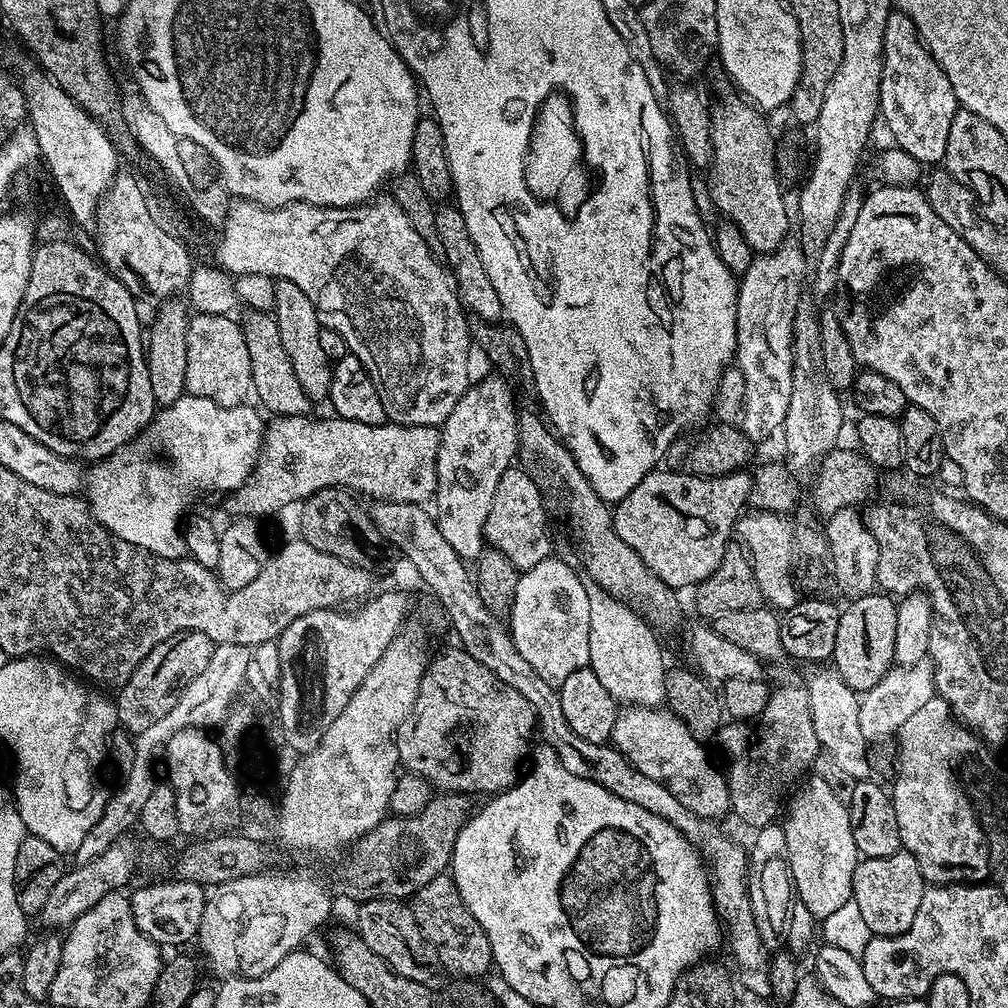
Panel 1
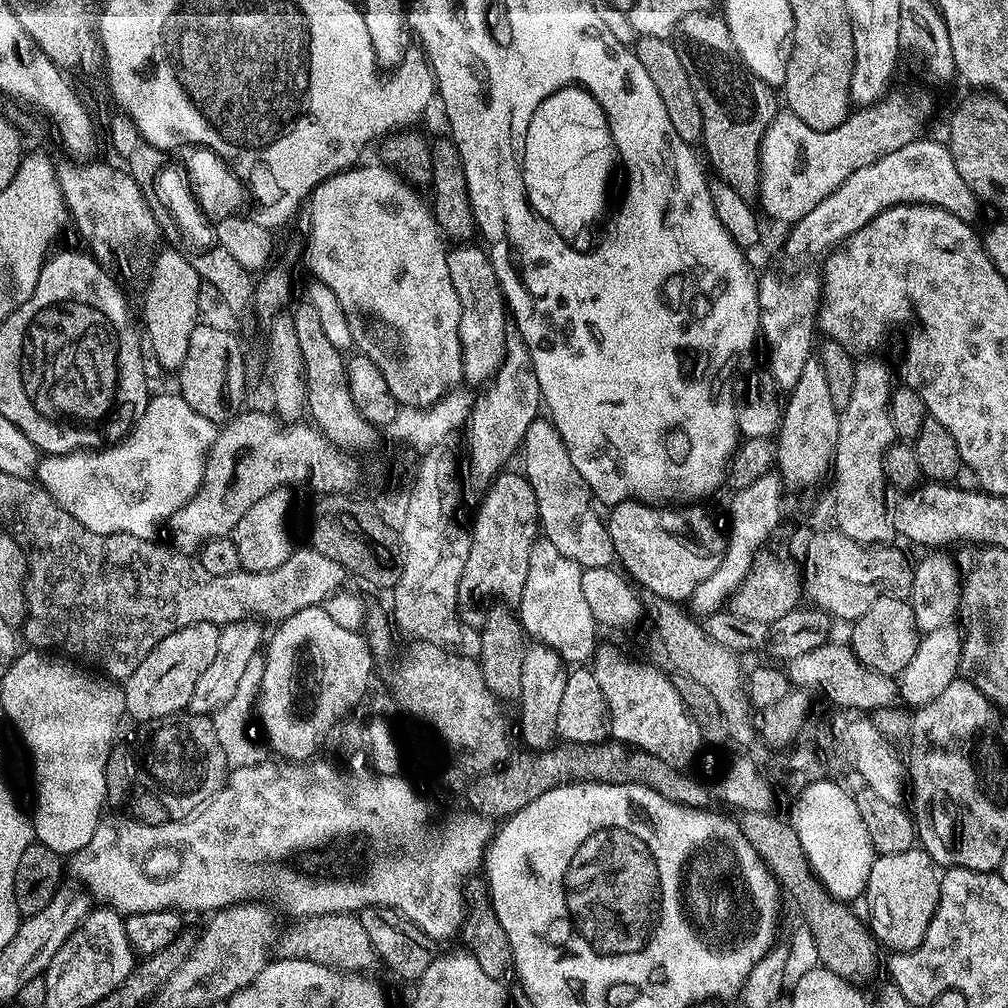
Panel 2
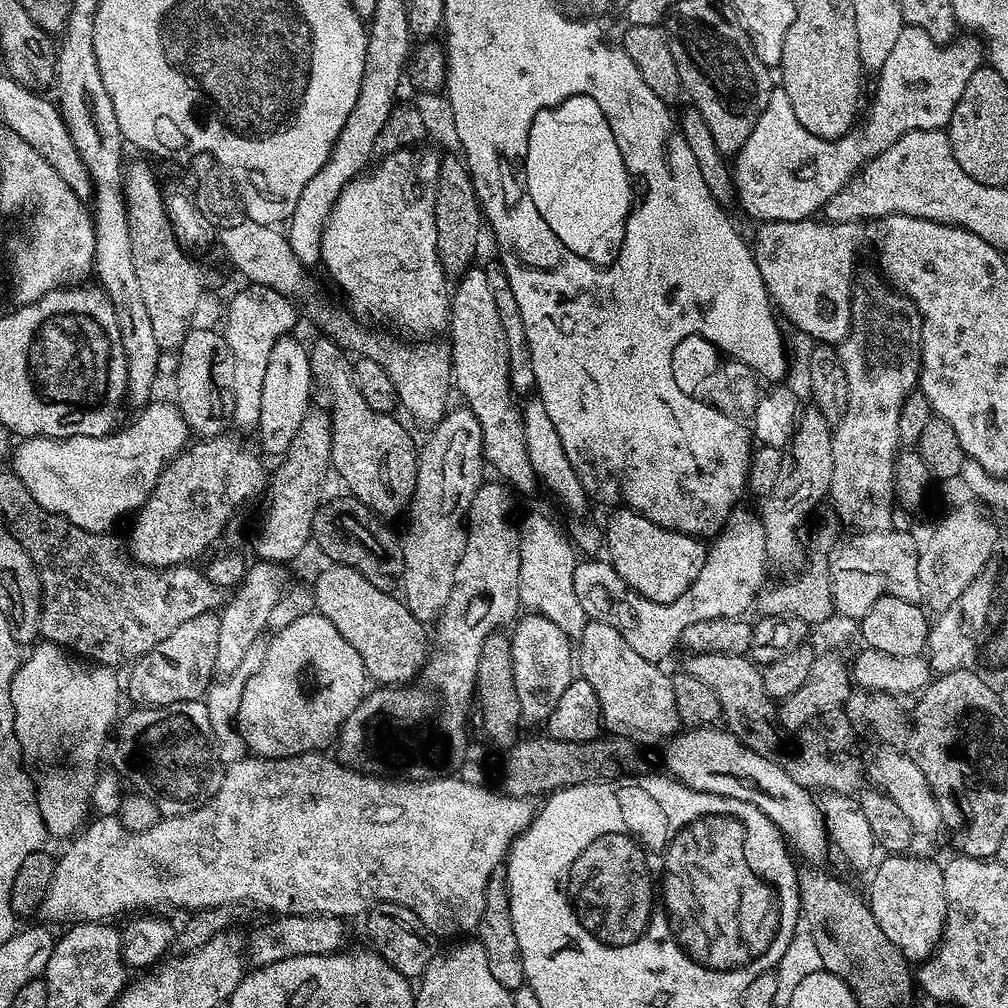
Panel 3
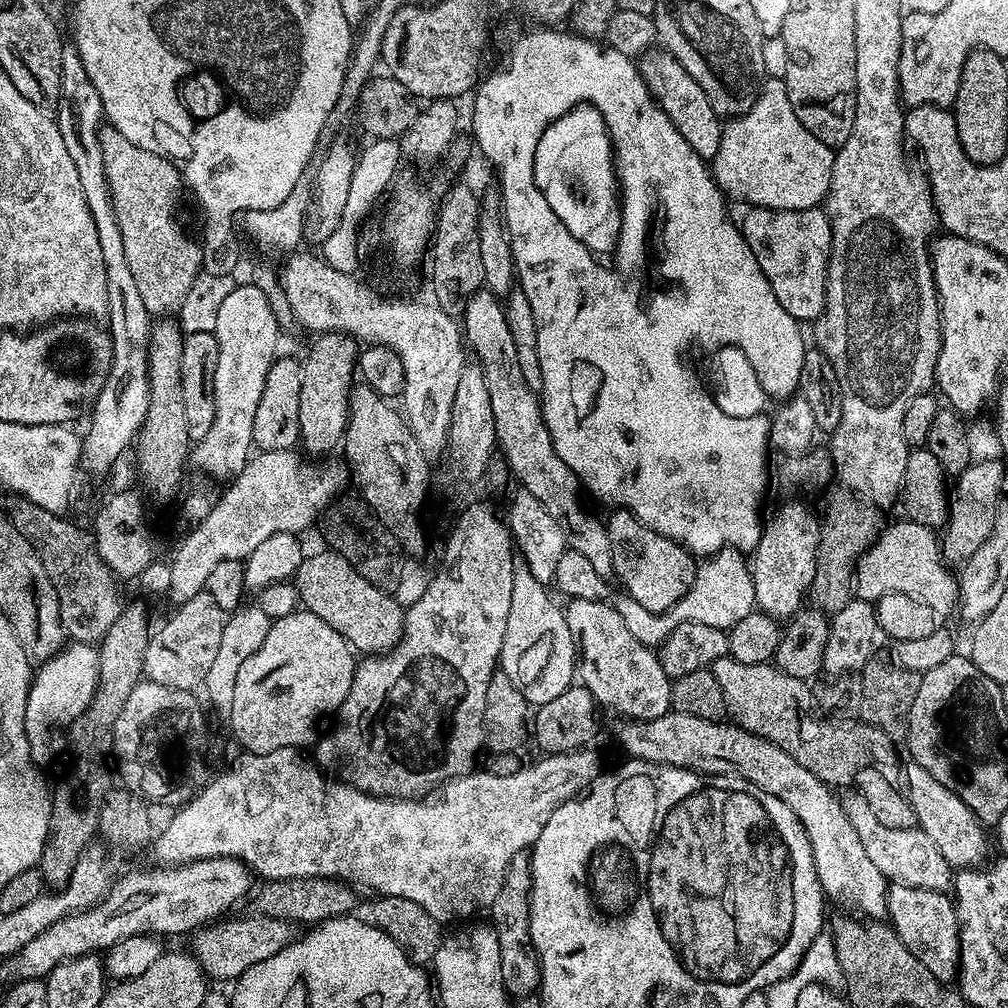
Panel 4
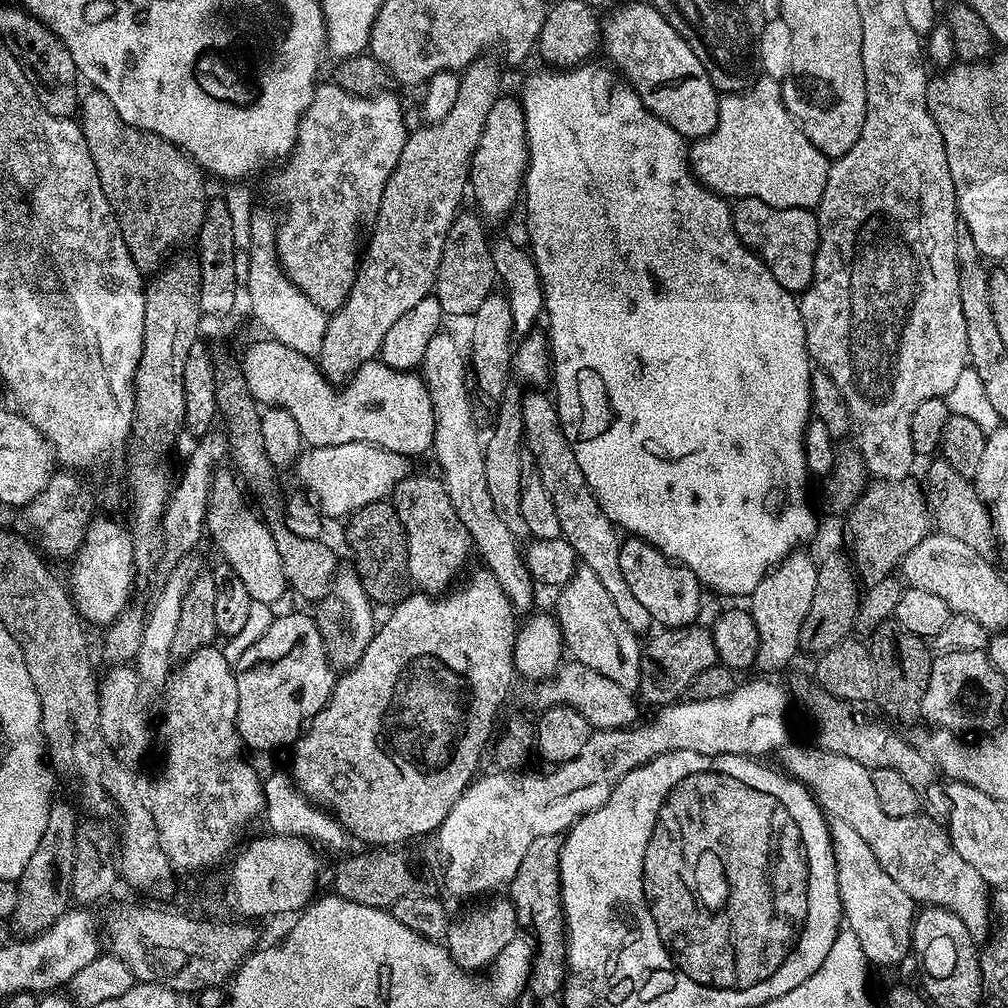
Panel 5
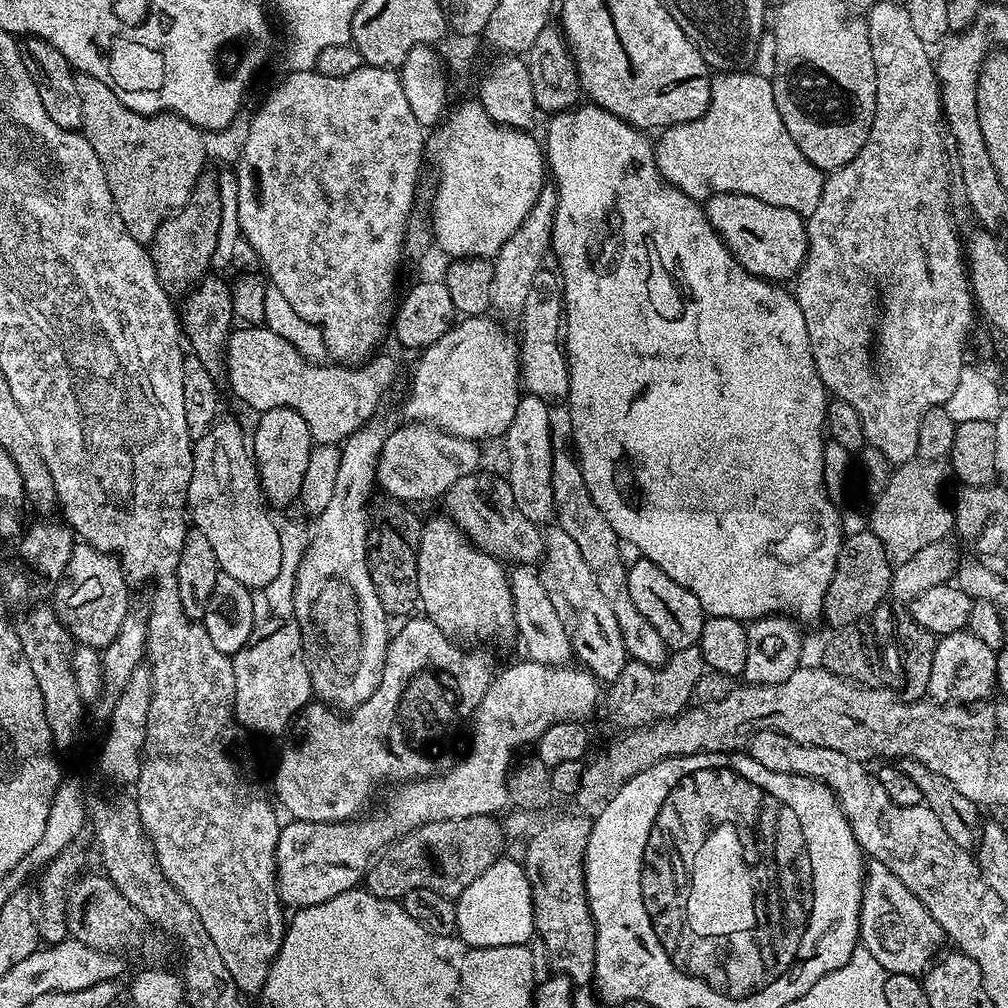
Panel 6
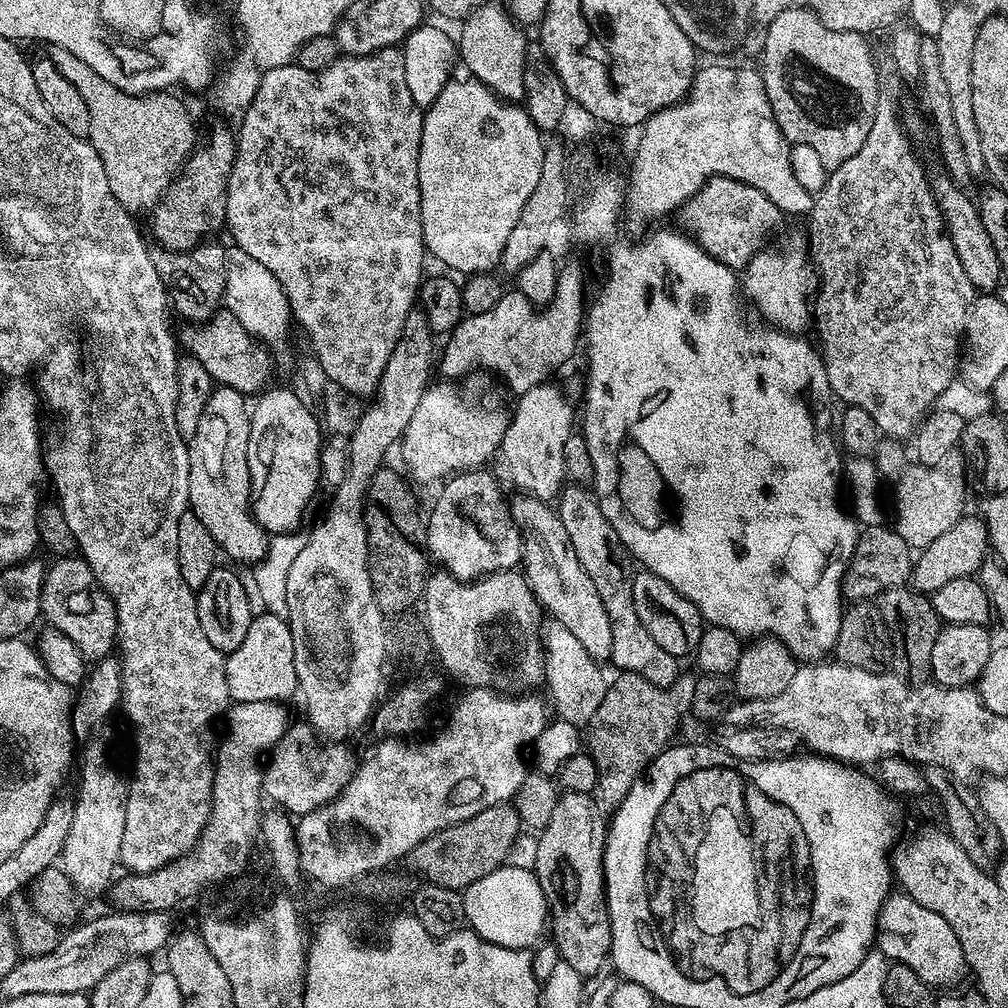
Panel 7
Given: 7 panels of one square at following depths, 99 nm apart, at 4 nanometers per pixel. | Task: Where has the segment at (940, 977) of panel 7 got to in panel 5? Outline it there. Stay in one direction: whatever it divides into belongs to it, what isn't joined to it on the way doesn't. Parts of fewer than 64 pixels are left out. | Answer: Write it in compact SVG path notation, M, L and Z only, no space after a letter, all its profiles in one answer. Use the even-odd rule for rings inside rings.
M823 806L828 817L830 843L836 859L842 914L847 924L858 935L863 954L871 965L896 964L908 954L914 940L916 903L902 886L886 873L858 830L840 816L838 810Z

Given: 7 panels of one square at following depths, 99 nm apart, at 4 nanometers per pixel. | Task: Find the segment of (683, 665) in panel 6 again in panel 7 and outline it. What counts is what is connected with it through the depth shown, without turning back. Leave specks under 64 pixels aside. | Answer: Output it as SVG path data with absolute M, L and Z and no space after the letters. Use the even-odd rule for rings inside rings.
M620 672L617 677L616 681L613 679L609 683L606 694L592 719L590 725L592 733L589 736L587 733L586 736L587 751L591 753L593 762L599 768L595 795L598 797L601 808L608 814L619 808L620 803L626 798L626 794L630 794L630 790L648 771L652 761L673 743L672 735L679 730L680 719L683 718L684 712L686 716L694 702L694 686L697 682L695 675L681 674L677 676L673 684L663 688L654 686L654 682L642 678L642 674Z

